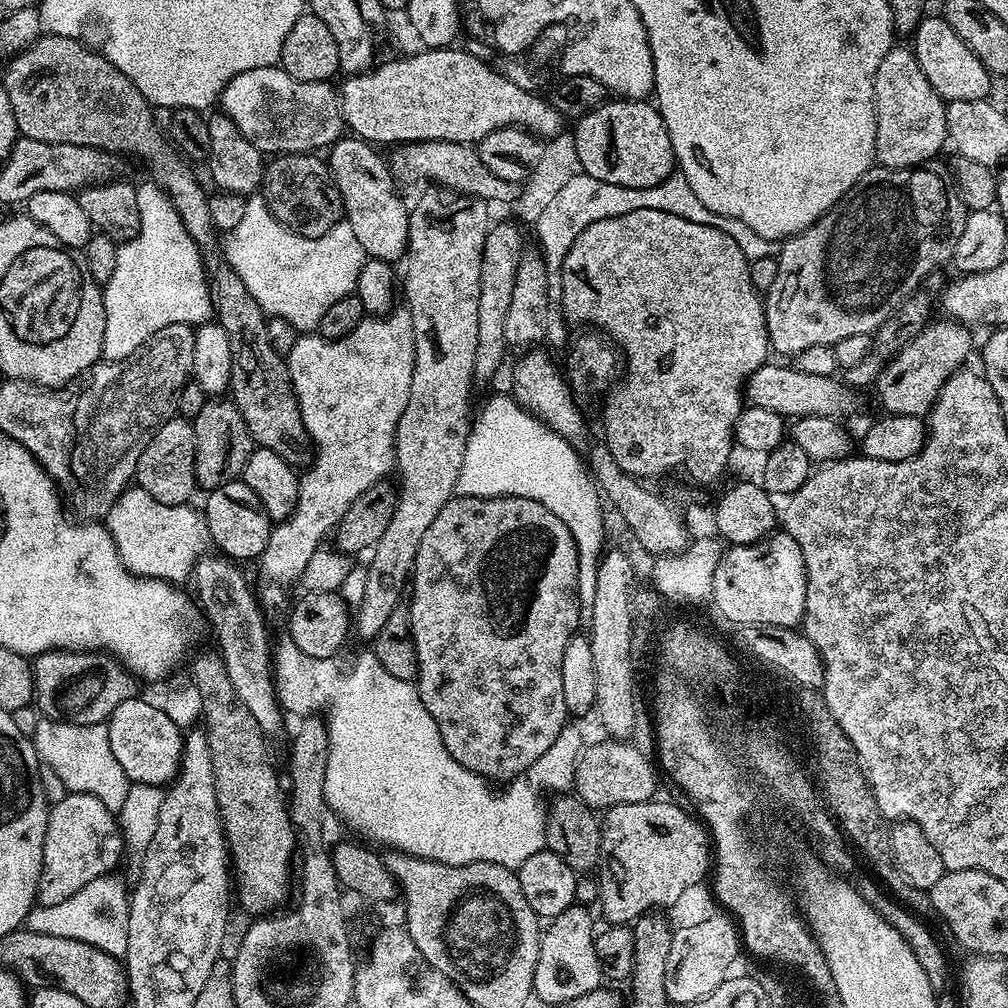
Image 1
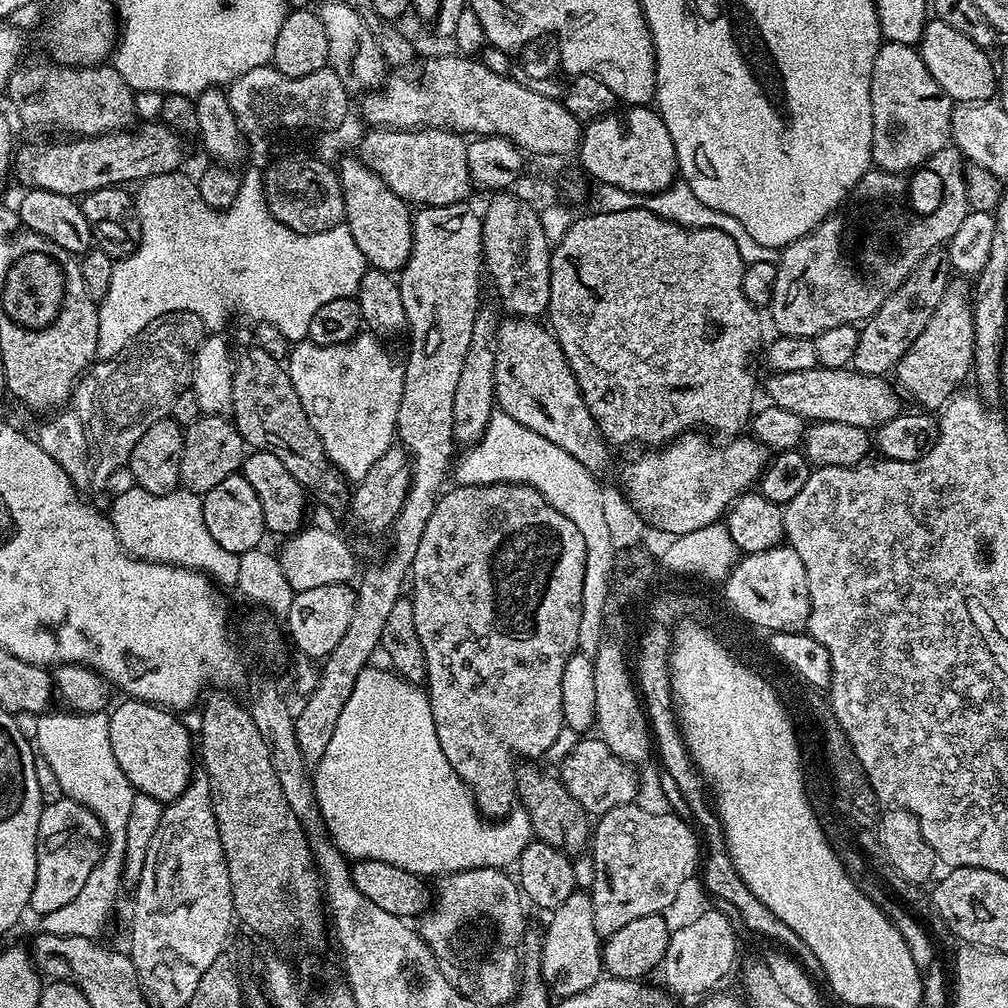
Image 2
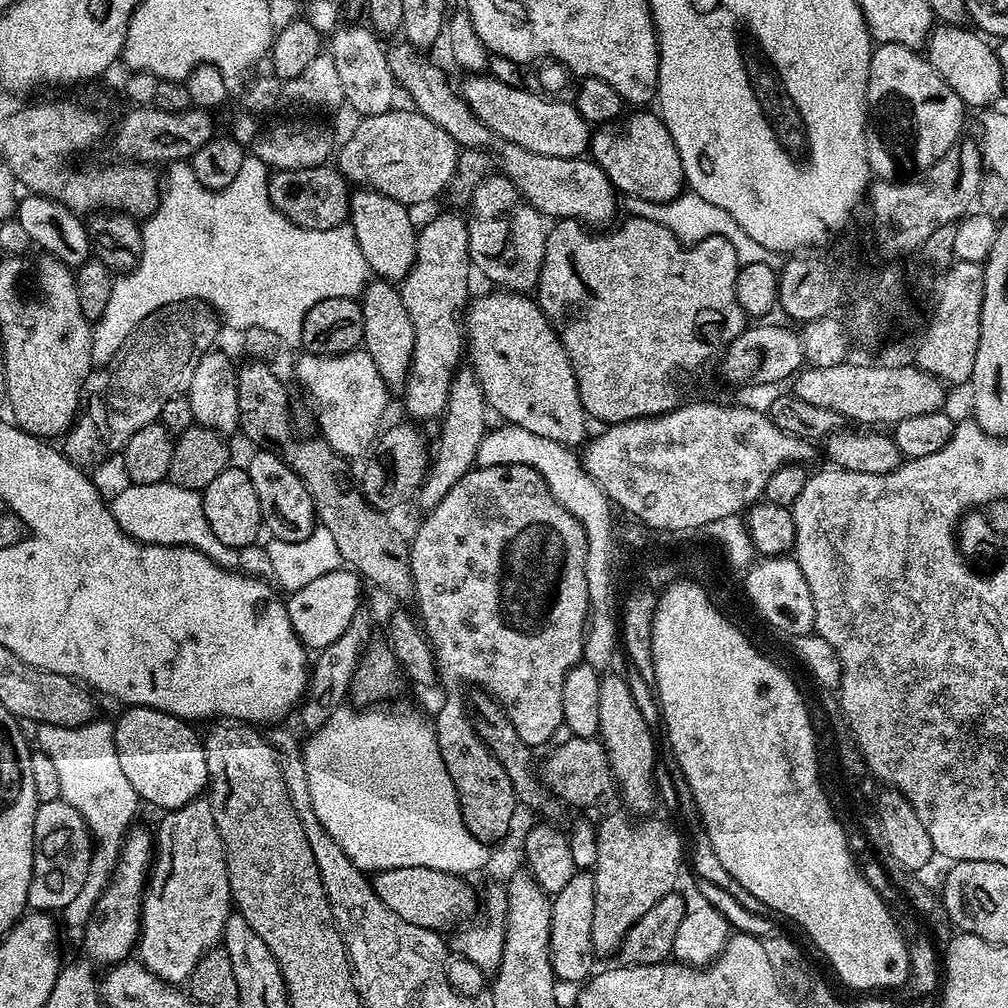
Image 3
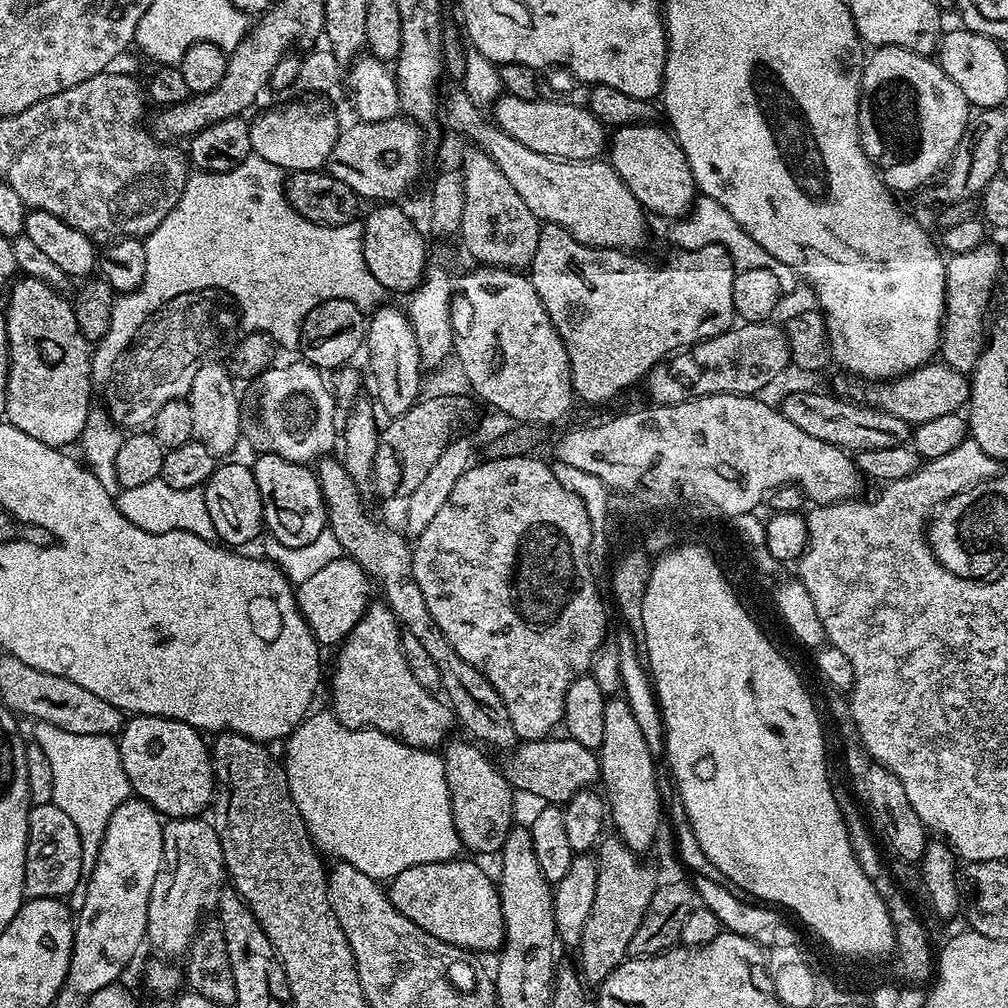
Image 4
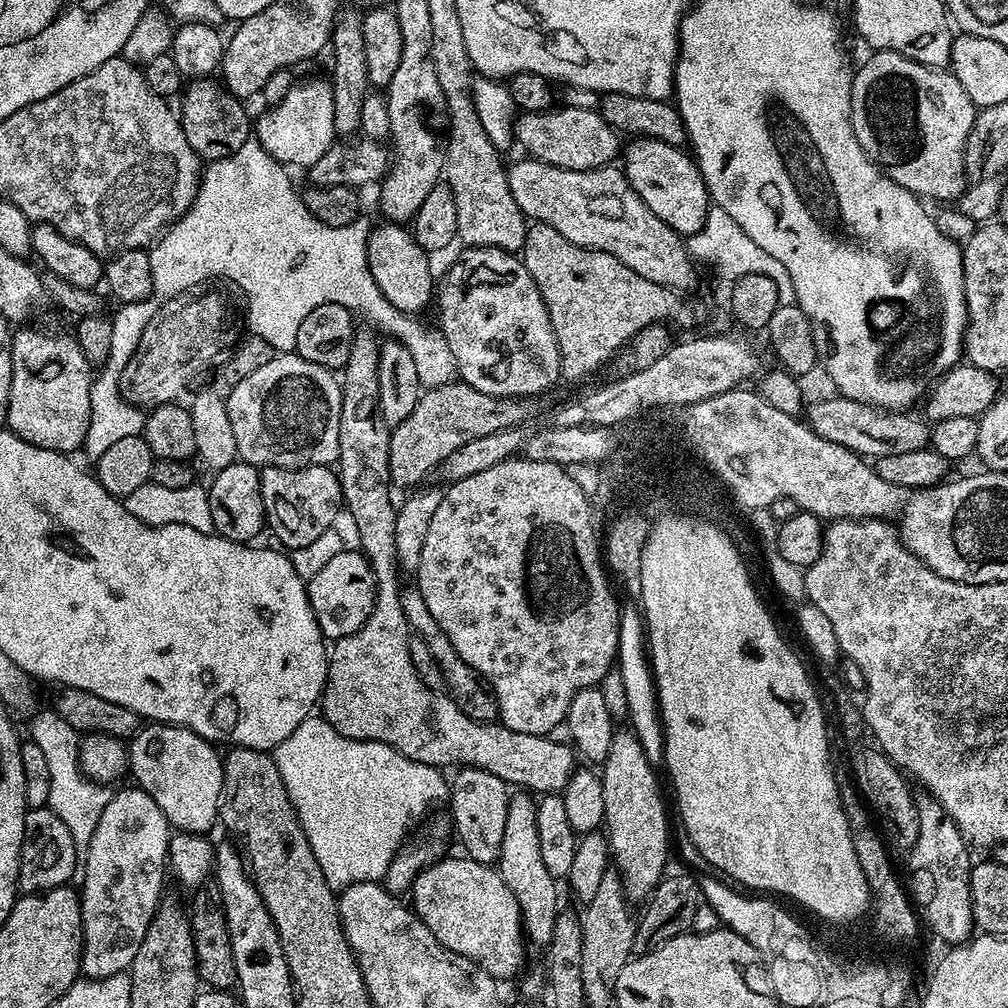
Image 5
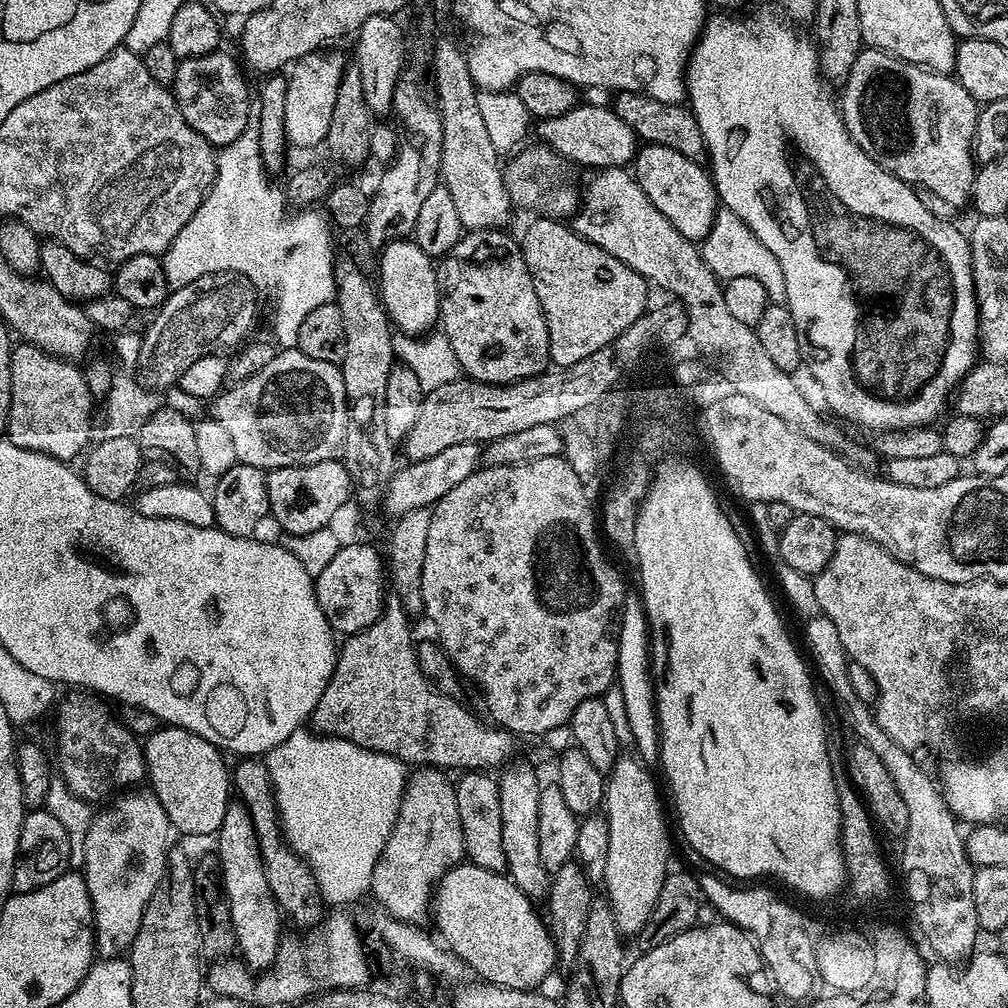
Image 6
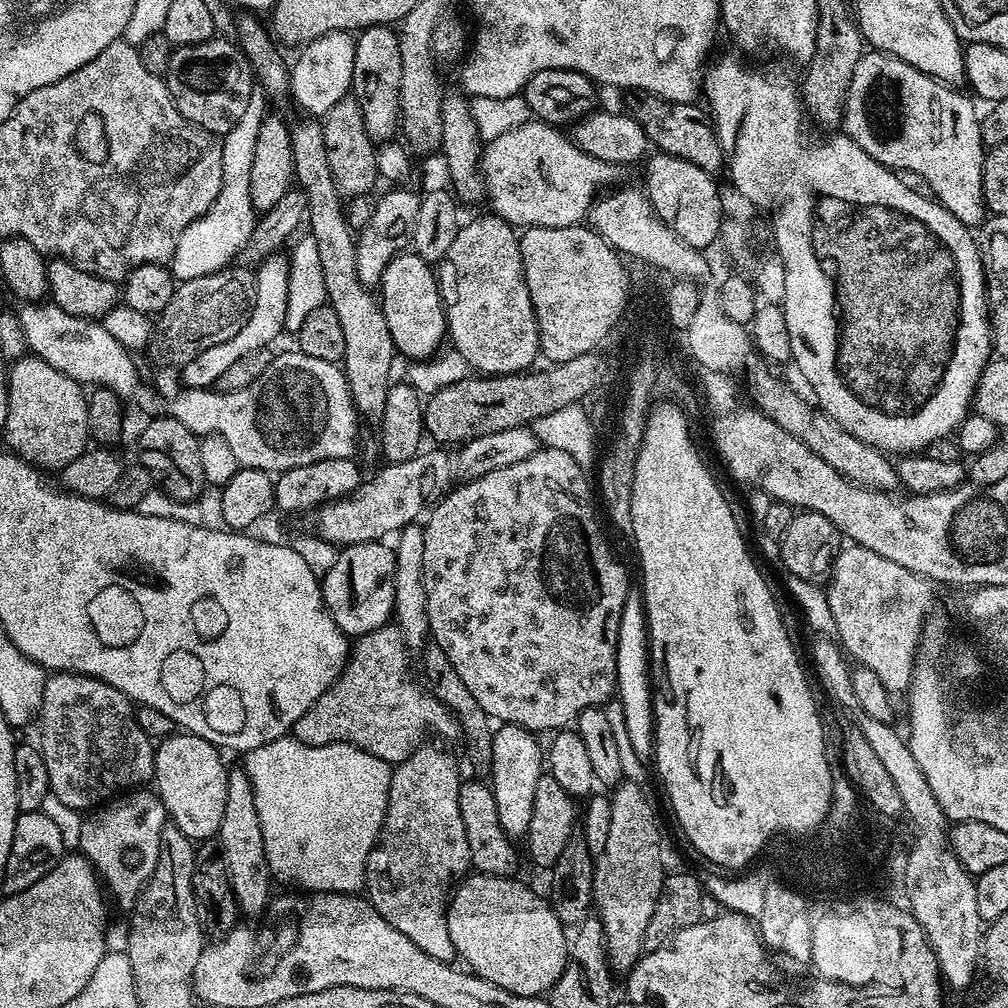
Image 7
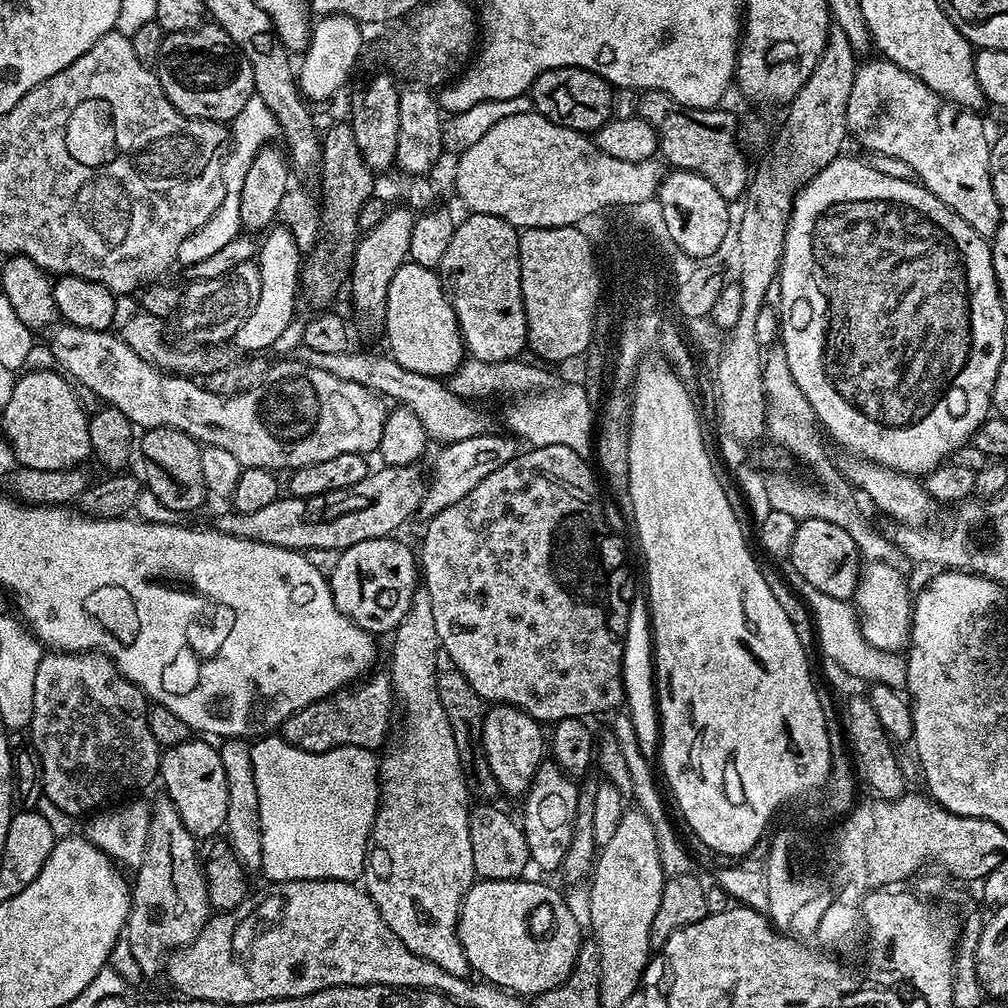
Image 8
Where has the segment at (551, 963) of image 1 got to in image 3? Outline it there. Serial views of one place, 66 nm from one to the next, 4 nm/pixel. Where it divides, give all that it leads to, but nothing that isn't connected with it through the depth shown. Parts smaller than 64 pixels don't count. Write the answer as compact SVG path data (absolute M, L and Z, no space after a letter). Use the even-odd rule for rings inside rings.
M578 870L566 882L566 887L558 890L552 896L552 913L550 914L550 962L556 975L557 981L568 984L579 985L587 981L593 975L592 959L594 953L592 950L592 939L590 938L590 929L594 926L594 875L588 870Z

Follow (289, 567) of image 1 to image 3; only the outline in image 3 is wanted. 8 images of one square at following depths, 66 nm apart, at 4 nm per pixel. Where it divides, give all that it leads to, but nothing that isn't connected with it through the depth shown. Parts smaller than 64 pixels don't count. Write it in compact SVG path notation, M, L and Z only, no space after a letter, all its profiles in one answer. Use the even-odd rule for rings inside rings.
M363 350L341 356L300 354L296 360L296 376L316 407L316 424L322 439L345 458L363 457L382 431L390 397L390 389L385 386L382 374L378 374L374 358Z

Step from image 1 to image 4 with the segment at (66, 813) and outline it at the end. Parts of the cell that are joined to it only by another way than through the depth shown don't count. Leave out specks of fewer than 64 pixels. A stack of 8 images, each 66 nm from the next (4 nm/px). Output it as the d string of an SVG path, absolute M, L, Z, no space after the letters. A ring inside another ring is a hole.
M38 804L28 809L28 841L26 842L26 878L24 895L28 898L71 897L85 875L82 862L82 842L74 822L58 806Z

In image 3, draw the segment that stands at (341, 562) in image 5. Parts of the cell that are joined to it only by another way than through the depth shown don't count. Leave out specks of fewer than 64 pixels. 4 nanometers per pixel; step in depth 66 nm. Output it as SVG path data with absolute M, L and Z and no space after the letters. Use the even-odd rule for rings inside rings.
M342 566L330 574L322 574L322 578L302 586L302 590L287 597L290 622L305 648L319 650L342 638L346 626L350 626L350 618L354 618L354 614L361 611L360 584L362 585L361 577Z

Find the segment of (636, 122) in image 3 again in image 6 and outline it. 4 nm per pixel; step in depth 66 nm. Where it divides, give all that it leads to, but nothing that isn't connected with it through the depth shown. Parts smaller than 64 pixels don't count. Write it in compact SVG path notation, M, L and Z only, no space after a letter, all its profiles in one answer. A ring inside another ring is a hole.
M645 143L634 157L634 175L638 186L646 190L646 198L658 206L678 234L693 242L702 242L708 236L718 207L711 175L705 169L703 172L700 166L686 154L678 154L678 150L665 144Z

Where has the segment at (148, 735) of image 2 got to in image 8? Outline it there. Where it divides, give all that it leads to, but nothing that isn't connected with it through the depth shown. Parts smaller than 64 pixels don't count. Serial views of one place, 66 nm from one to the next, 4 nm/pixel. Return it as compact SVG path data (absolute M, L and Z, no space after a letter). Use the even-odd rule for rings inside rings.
M190 738L178 746L163 749L160 757L159 783L164 783L167 799L178 806L186 830L197 838L215 837L226 822L226 770L222 770L219 751L207 743L211 744L204 738Z

